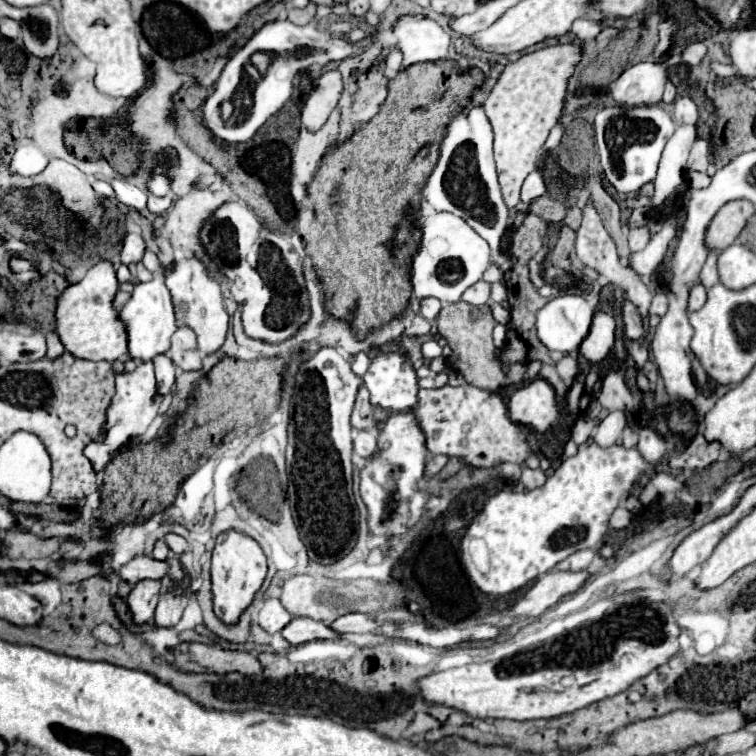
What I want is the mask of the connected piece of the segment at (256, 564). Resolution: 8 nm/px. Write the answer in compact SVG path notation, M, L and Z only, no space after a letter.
M227 531L217 537L213 549L211 565L211 591L213 591L213 611L225 625L237 625L241 613L253 603L257 591L267 577L267 559L261 547L247 535Z

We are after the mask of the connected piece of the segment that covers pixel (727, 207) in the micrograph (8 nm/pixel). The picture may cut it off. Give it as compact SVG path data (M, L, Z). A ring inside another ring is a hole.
M735 199L725 203L707 229L707 245L711 249L727 249L737 239L737 235L753 213L755 207L747 199Z

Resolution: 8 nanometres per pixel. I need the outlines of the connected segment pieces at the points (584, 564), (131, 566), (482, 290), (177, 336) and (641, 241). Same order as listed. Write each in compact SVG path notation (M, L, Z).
M583 549L583 551L577 551L573 555L569 555L563 563L559 563L555 569L565 569L565 571L581 571L581 569L587 569L589 563L593 561L595 553L591 549Z
M133 557L129 563L125 563L117 569L117 575L131 585L135 585L143 579L163 579L165 575L169 575L173 583L179 583L183 579L183 573L185 571L177 559L155 561L151 557Z
M479 281L475 283L475 287L469 287L459 301L467 301L471 305L483 305L489 299L491 299L491 285L487 281Z
M179 327L173 333L171 339L171 349L167 351L171 361L189 371L189 369L201 369L201 351L197 349L197 339L195 333L189 327Z
M643 225L641 229L631 229L629 231L629 247L631 251L641 251L651 239L651 233L649 233L649 227Z

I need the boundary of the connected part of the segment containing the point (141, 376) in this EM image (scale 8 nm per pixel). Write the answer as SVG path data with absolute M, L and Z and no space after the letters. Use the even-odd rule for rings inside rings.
M139 363L133 373L119 373L117 375L117 393L113 397L111 407L107 409L107 425L105 425L105 441L103 443L89 443L85 447L85 455L91 459L95 471L101 471L109 457L113 457L121 445L129 443L129 439L137 439L145 433L149 423L157 417L159 405L163 401L163 395L159 395L157 379L153 371L153 363Z

